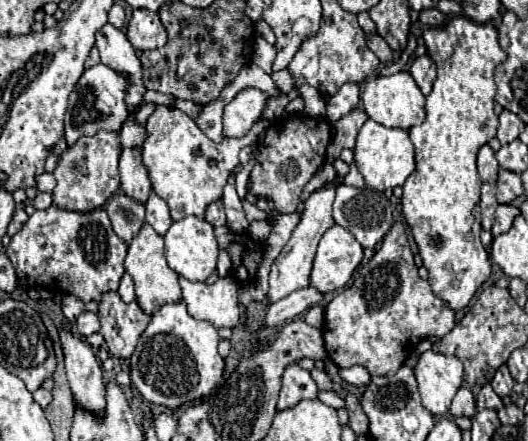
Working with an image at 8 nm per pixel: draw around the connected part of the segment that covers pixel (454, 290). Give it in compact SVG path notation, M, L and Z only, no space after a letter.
M465 16L451 18L441 28L429 28L423 32L423 40L427 44L429 56L437 64L437 80L433 84L431 94L427 96L427 118L421 126L413 126L409 130L409 138L415 146L415 172L403 184L403 218L409 226L417 246L423 266L429 272L429 284L437 298L441 298L447 308L461 310L469 304L479 286L491 276L491 260L481 243L482 230L478 220L473 218L473 208L479 202L481 180L477 174L475 158L483 144L487 144L497 132L497 116L493 112L495 98L495 68L507 58L505 50L497 42L497 30L493 24L477 24Z

